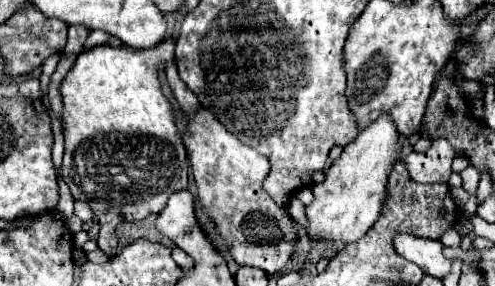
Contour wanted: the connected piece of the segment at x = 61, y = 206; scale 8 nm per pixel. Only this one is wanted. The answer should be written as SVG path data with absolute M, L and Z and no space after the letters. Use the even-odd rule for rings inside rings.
M58 177L58 183L60 183L60 201L58 201L58 205L56 205L56 211L62 215L62 217L70 217L72 215L72 205L74 205L74 199L70 197L70 193L68 193L68 189L64 187L66 183L62 183L62 179Z

